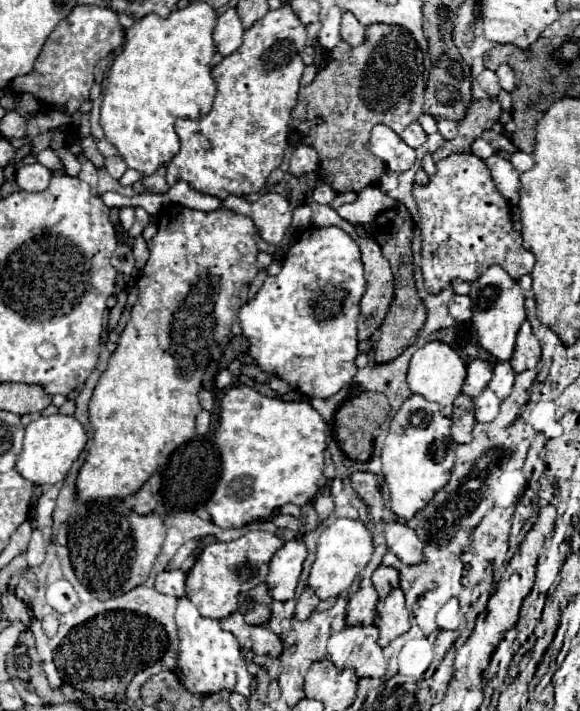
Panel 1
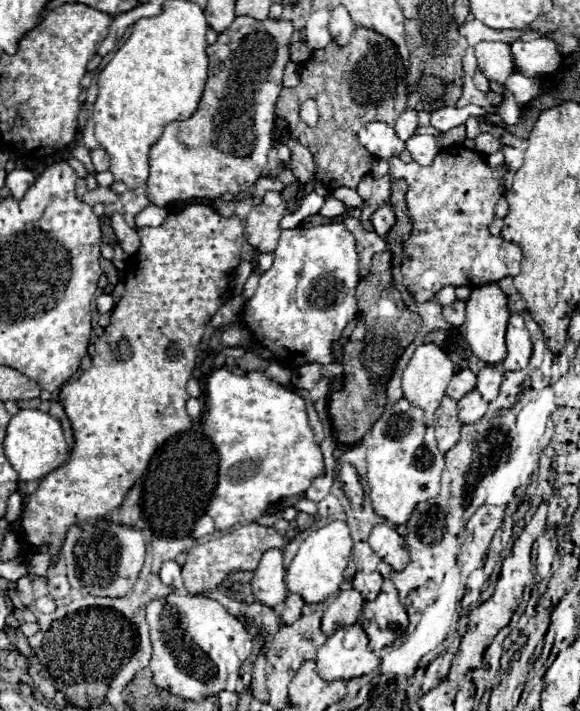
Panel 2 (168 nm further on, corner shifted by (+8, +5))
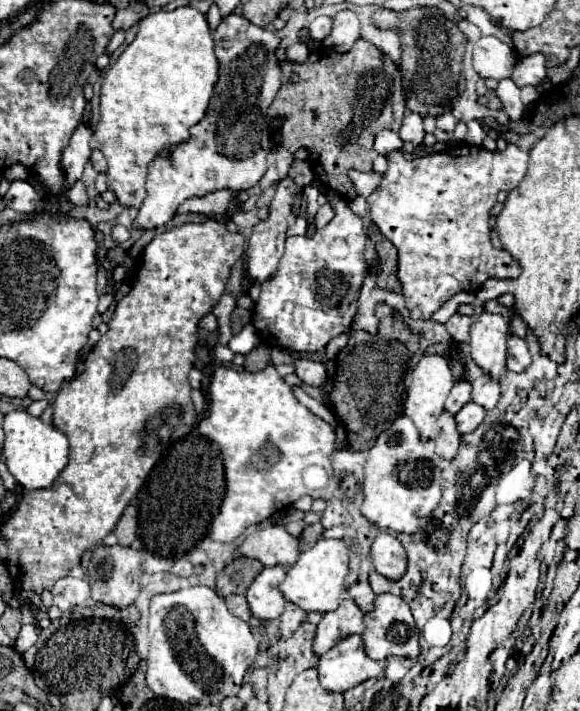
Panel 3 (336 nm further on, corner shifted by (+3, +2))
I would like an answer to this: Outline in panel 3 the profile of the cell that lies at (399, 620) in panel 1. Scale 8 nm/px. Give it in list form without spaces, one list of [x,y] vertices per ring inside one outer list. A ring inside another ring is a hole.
[[[379,594],[375,598],[373,612],[365,614],[363,644],[365,652],[373,660],[385,660],[389,656],[405,656],[405,658],[419,656],[419,630],[411,616],[411,608],[403,598],[397,598],[393,594]]]

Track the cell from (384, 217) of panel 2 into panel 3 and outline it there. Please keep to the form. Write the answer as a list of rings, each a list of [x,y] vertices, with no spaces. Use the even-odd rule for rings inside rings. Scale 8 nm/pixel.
[[[453,144],[445,152],[435,152],[435,154],[419,156],[419,158],[413,158],[413,160],[403,158],[401,150],[395,150],[393,154],[387,154],[389,168],[383,174],[383,180],[381,180],[381,186],[379,186],[379,196],[371,204],[371,212],[369,214],[371,214],[373,222],[379,226],[381,234],[387,240],[391,240],[393,246],[397,248],[397,278],[399,278],[399,282],[403,286],[403,298],[405,298],[407,310],[409,310],[413,320],[429,320],[433,316],[433,312],[437,312],[451,296],[455,296],[457,292],[477,292],[487,278],[517,278],[521,274],[521,268],[519,268],[517,260],[513,260],[513,256],[507,250],[493,248],[491,236],[489,236],[489,210],[495,206],[497,194],[501,190],[509,192],[511,188],[515,188],[523,180],[523,176],[527,172],[527,160],[529,160],[529,154],[519,150],[515,144],[507,144],[507,148],[503,152],[501,150],[491,152],[491,150],[485,150],[483,146],[471,146],[471,144]]]

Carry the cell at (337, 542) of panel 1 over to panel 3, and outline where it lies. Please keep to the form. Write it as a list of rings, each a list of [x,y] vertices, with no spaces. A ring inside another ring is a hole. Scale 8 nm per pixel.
[[[317,540],[317,544],[299,554],[297,564],[293,564],[287,570],[287,576],[283,580],[283,584],[279,586],[281,594],[301,606],[305,612],[331,612],[339,606],[343,590],[345,590],[345,576],[347,576],[347,564],[349,564],[349,552],[343,540]]]

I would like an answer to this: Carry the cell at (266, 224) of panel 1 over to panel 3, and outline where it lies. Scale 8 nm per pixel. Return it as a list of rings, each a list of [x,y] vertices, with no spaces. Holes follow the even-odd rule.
[[[285,176],[283,180],[279,180],[277,184],[277,192],[275,192],[275,198],[269,206],[271,214],[267,220],[259,222],[255,228],[253,228],[253,234],[249,238],[249,250],[247,250],[247,274],[251,276],[251,280],[255,284],[263,284],[267,282],[269,278],[273,278],[273,274],[277,272],[277,266],[279,266],[279,260],[283,256],[283,250],[285,250],[285,238],[287,238],[287,222],[289,222],[289,216],[291,216],[291,202],[293,202],[293,196],[299,192],[299,186],[289,178]]]

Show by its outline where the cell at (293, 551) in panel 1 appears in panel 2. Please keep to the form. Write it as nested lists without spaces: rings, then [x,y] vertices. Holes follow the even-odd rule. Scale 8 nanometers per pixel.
[[[268,549],[262,555],[260,565],[252,579],[252,593],[256,601],[268,607],[278,607],[288,595],[284,575],[286,575],[284,553],[280,549]]]

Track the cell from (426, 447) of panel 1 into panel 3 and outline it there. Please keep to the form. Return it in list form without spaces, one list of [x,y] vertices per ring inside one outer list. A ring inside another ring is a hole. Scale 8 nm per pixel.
[[[401,416],[395,420],[395,424],[381,432],[373,448],[367,452],[367,462],[365,462],[365,480],[363,480],[363,504],[361,504],[361,514],[375,526],[383,530],[393,530],[393,532],[417,532],[421,518],[429,516],[429,506],[437,506],[441,502],[441,470],[443,470],[443,460],[435,454],[435,442],[427,440],[421,442],[417,428],[413,426],[411,418]]]

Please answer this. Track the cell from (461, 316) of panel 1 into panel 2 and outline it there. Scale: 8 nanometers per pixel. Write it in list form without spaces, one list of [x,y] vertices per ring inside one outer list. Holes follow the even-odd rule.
[[[454,301],[454,303],[450,303],[442,309],[442,315],[452,327],[460,327],[466,319],[466,303],[464,301]]]

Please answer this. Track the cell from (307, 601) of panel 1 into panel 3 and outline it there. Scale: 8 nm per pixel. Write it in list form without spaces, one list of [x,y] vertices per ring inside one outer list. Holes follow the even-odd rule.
[[[287,602],[285,612],[279,618],[279,634],[281,634],[281,638],[289,638],[299,628],[299,624],[305,622],[305,620],[307,620],[307,612],[301,610],[299,606]]]

